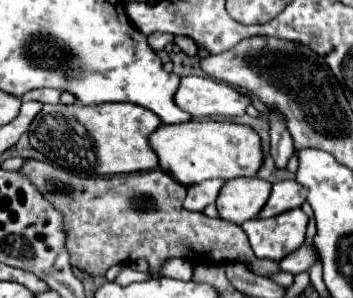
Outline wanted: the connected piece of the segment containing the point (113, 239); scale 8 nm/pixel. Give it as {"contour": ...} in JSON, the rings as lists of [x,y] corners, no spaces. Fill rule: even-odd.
{"contour":[[[27,160],[21,172],[31,176],[31,182],[45,192],[45,196],[63,212],[67,224],[67,250],[71,252],[71,264],[91,276],[105,276],[105,272],[115,264],[131,264],[139,258],[145,258],[151,266],[151,274],[155,278],[163,278],[161,268],[169,258],[183,258],[191,264],[227,264],[233,260],[243,262],[259,276],[277,274],[279,266],[273,260],[259,260],[251,252],[247,234],[235,222],[227,222],[223,218],[207,218],[201,212],[187,212],[181,202],[185,190],[177,180],[169,180],[171,176],[163,170],[137,172],[127,176],[83,176],[69,172],[61,166],[45,164],[39,160]]]}

